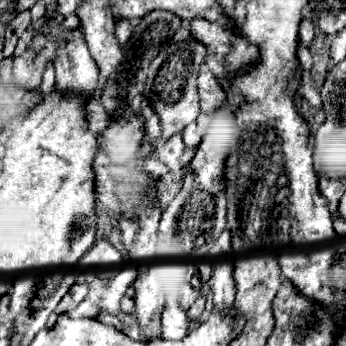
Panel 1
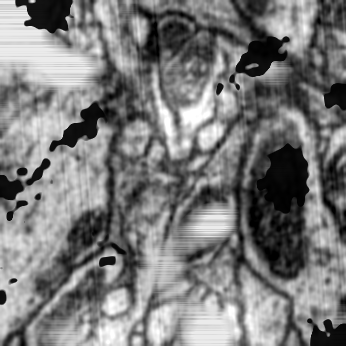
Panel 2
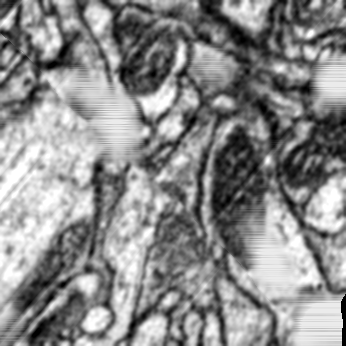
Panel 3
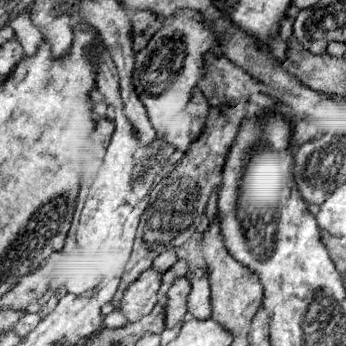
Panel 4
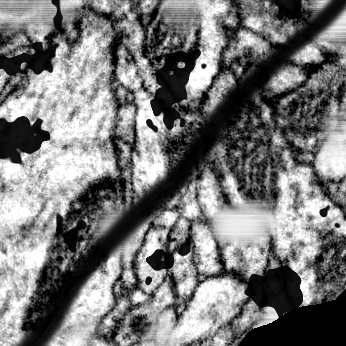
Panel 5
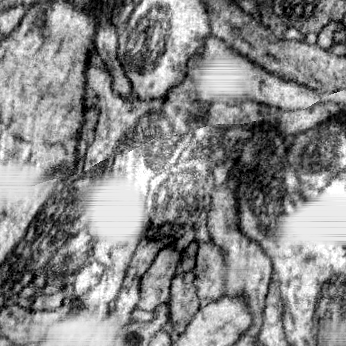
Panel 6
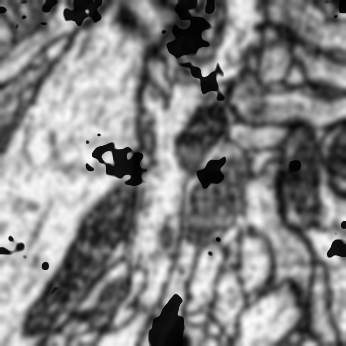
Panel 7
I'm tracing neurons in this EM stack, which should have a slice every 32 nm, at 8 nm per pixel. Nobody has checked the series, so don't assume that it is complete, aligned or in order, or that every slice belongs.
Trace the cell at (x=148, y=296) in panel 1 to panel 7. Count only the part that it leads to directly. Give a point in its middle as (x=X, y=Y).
(x=201, y=285)

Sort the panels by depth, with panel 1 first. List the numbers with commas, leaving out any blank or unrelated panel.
1, 2, 3, 4, 5, 6, 7

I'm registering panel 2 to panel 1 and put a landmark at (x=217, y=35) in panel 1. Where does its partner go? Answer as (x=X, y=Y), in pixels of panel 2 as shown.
(x=235, y=46)

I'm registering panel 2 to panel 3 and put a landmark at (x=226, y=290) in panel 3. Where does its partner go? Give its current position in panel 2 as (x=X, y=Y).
(x=243, y=274)

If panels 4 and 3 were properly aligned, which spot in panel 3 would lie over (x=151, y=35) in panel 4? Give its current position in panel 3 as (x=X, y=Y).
(x=139, y=30)

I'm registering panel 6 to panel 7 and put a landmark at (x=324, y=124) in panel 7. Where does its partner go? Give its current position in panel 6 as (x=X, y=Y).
(x=291, y=134)

